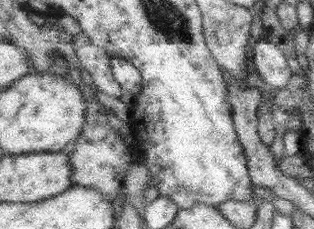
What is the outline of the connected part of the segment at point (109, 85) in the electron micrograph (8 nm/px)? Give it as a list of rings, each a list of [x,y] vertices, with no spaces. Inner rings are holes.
[[[83,31],[75,34],[73,45],[80,63],[91,76],[96,88],[115,98],[121,97],[125,90],[114,77],[113,61],[112,57],[108,55],[108,51],[95,45],[95,42],[91,42]]]

